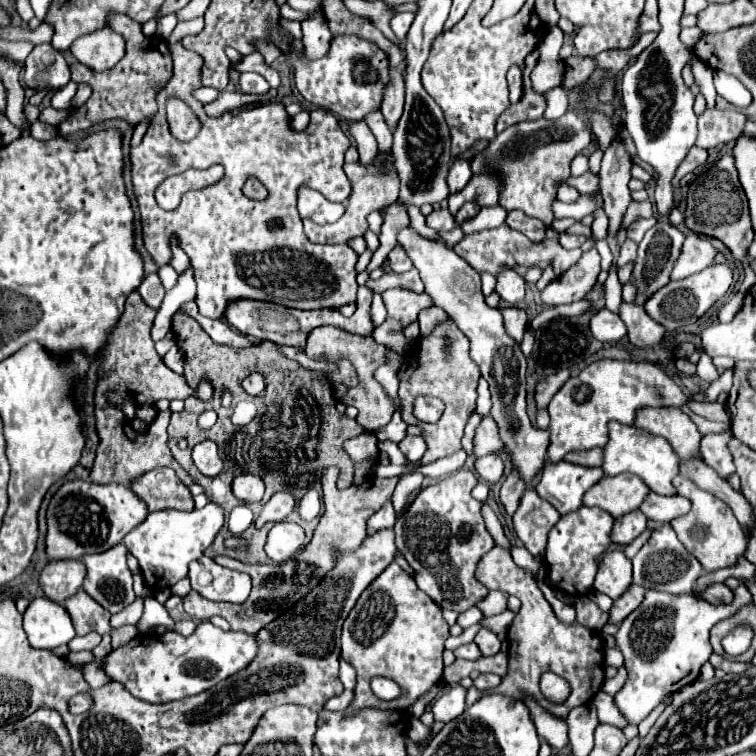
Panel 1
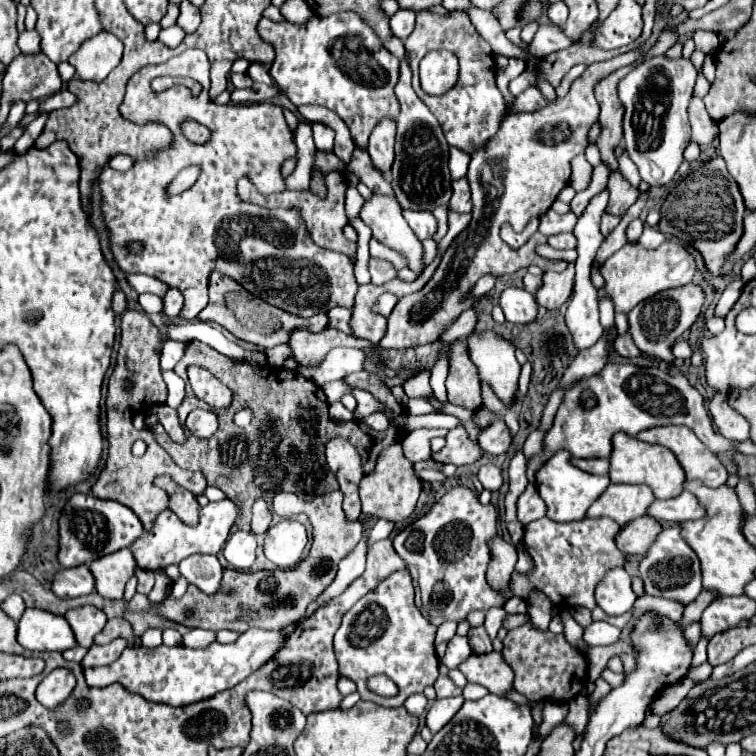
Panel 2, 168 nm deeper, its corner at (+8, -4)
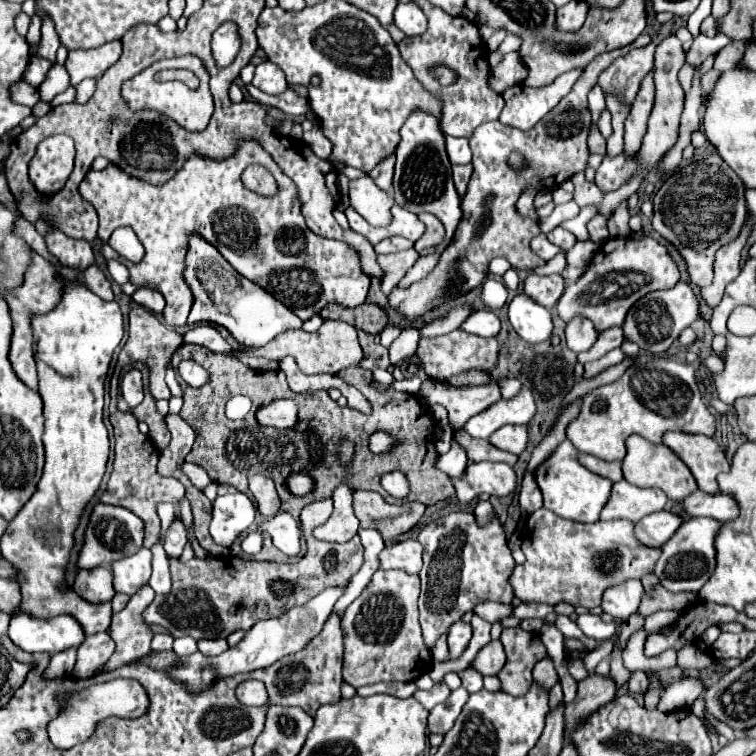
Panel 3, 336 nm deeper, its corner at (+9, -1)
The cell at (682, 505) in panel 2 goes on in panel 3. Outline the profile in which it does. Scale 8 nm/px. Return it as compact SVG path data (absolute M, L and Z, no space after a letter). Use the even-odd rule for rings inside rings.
M693 491L687 499L681 501L683 513L687 513L689 517L711 517L717 521L727 521L727 519L735 519L737 511L737 503L735 499L731 499L729 495L723 493L703 493L703 491Z

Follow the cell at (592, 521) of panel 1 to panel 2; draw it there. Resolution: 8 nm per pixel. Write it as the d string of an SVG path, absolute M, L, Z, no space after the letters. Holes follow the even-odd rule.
M544 516L536 522L530 522L524 530L524 548L534 566L526 574L513 572L510 588L514 596L528 600L532 590L540 590L556 608L596 608L594 590L600 578L604 578L604 574L616 566L624 568L626 562L624 552L620 552L614 542L620 530L622 526L610 518L584 518L580 522L562 524Z

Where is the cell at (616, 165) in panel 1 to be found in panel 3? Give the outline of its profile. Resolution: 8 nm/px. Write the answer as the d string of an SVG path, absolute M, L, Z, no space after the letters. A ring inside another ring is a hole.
M647 45L641 49L631 49L627 55L615 59L597 79L597 85L605 95L617 95L625 105L631 105L643 77L653 67L655 45Z

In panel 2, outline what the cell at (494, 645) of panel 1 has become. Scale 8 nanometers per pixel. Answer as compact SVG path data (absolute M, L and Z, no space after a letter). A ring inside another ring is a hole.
M478 626L478 628L470 628L468 632L468 638L470 638L470 646L474 652L478 654L484 654L484 652L492 652L492 642L484 630L484 626Z

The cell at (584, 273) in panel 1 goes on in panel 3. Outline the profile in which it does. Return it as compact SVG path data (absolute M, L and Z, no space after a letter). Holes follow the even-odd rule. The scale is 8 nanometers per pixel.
M531 273L523 283L523 291L531 299L535 299L539 305L553 309L565 291L565 279L561 275L535 275L535 273Z

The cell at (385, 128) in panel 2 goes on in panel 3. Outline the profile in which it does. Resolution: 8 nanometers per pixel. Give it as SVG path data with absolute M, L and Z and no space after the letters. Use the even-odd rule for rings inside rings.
M391 153L389 157L385 157L377 167L373 167L373 169L369 171L369 177L371 177L383 191L391 191L393 165L395 165L395 153Z

